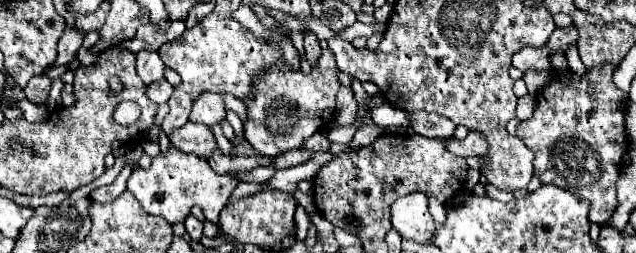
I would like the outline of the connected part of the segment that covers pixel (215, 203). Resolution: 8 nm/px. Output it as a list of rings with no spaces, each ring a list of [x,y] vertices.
[[[169,146],[167,152],[159,152],[147,170],[135,166],[129,180],[127,190],[139,200],[143,210],[151,216],[165,218],[169,224],[183,222],[193,206],[199,206],[207,220],[213,224],[219,222],[219,212],[225,206],[225,194],[231,194],[239,182],[231,174],[215,174],[205,158],[195,154],[185,154]]]

